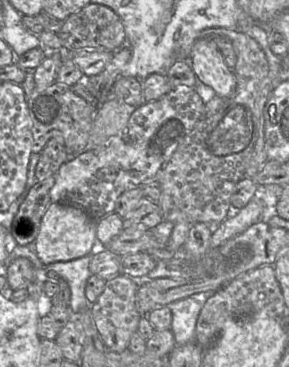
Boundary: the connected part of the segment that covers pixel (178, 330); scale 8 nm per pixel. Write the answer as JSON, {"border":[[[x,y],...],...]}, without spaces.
{"border":[[[187,297],[167,306],[172,316],[170,329],[177,345],[195,341],[195,326],[204,303],[204,300]]]}

